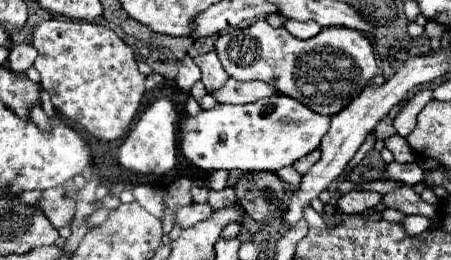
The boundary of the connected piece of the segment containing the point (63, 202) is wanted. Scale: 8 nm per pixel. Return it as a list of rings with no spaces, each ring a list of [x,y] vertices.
[[[60,187],[44,191],[44,197],[38,201],[38,205],[56,229],[70,225],[74,213],[76,213],[74,195],[64,195],[64,191]]]

